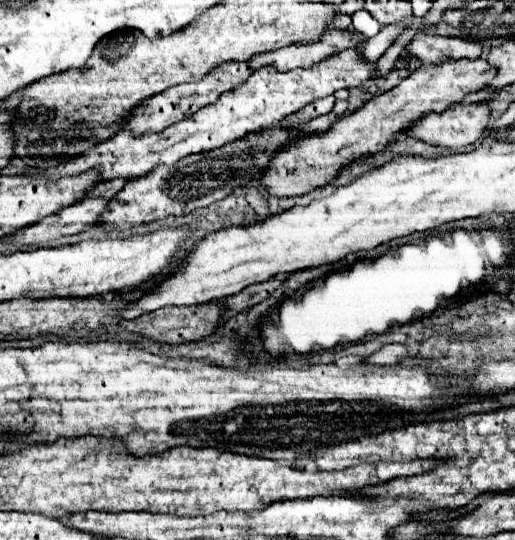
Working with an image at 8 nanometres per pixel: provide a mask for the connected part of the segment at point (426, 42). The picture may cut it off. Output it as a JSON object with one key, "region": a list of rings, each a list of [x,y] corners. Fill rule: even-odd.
{"region":[[[419,32],[417,38],[407,46],[407,52],[417,56],[423,64],[441,64],[445,60],[461,60],[461,58],[481,58],[483,46],[477,42],[461,40],[461,38],[443,38],[443,36],[429,36]]]}

